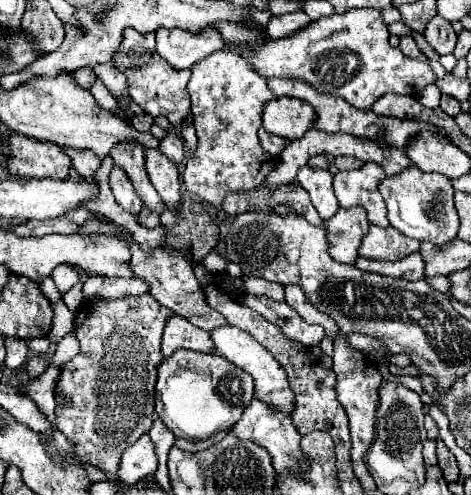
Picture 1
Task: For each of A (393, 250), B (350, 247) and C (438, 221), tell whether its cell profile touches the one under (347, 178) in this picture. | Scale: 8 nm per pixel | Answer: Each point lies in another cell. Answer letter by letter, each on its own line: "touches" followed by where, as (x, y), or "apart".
A: touches (380, 225)
B: touches (360, 208)
C: touches (383, 200)

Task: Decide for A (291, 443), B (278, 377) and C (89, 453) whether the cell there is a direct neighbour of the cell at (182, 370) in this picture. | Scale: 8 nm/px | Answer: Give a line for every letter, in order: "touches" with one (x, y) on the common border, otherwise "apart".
A: touches (242, 413)
B: touches (240, 368)
C: touches (154, 386)

